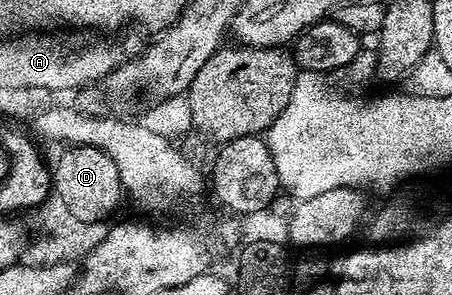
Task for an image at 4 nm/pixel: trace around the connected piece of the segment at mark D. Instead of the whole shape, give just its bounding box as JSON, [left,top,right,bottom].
[51,147,122,222]

